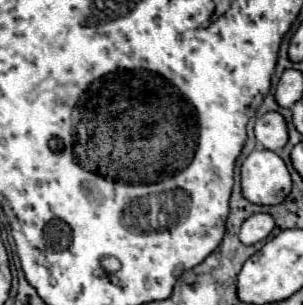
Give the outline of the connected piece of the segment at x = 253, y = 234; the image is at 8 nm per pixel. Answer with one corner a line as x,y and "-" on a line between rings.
256,213
252,217
248,217
244,223
242,223
242,229
240,229
240,241
246,243
246,245
254,245
262,239
266,239
270,235
270,231
274,229
274,217
268,215
268,213

